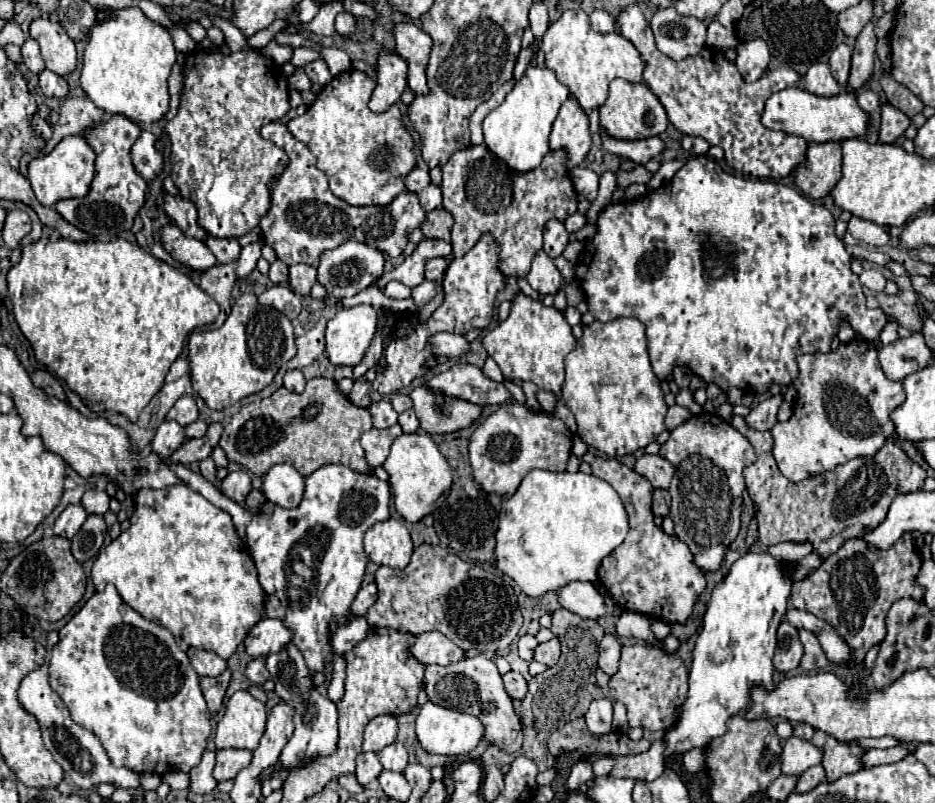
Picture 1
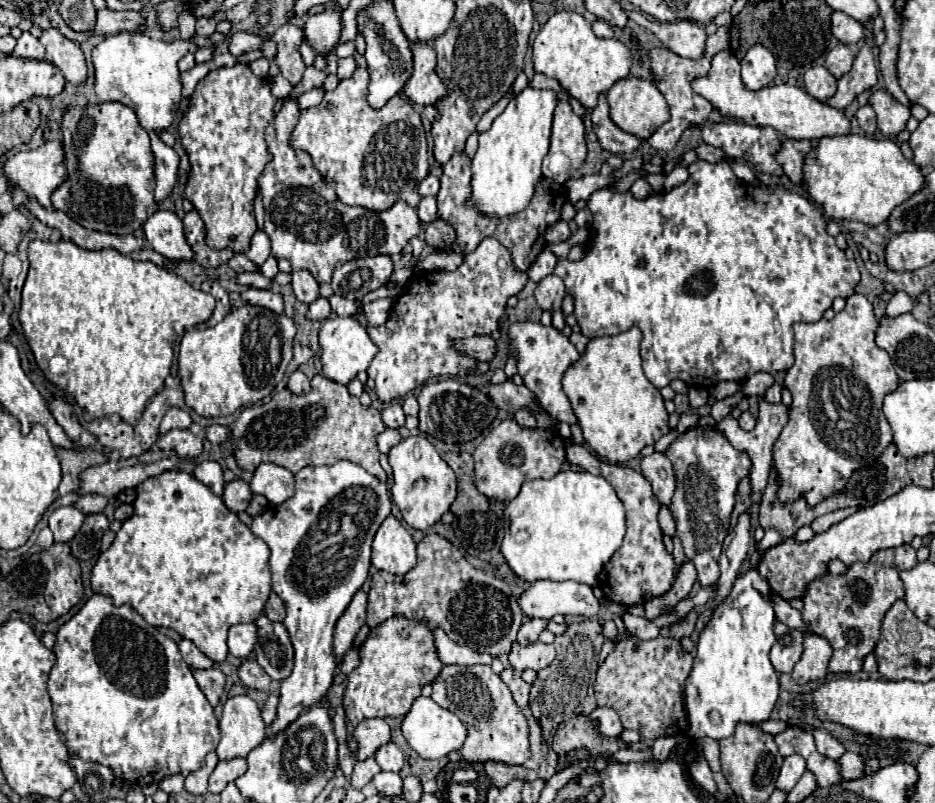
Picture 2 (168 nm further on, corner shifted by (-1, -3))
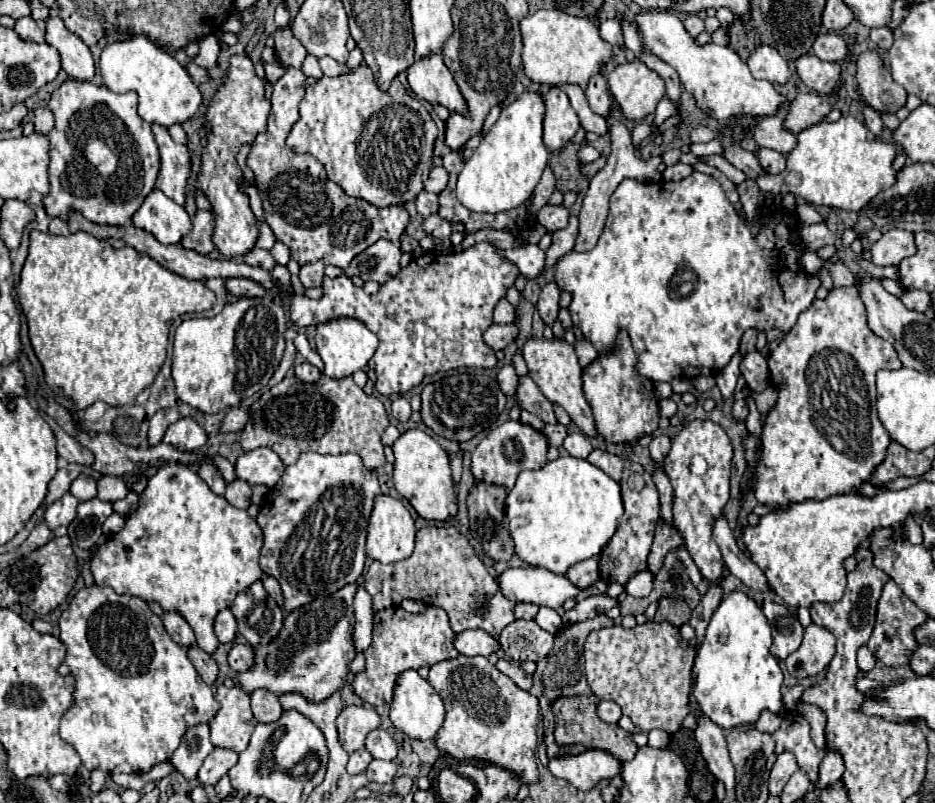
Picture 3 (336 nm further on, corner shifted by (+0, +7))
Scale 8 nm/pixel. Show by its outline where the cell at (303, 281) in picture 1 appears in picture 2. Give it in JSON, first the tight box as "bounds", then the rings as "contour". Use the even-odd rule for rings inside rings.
{"bounds":[292,270,320,302],"contour":[[[300,270],[300,272],[292,272],[292,288],[294,288],[294,294],[300,302],[314,302],[320,298],[320,292],[318,292],[318,282],[314,280],[314,276],[308,272],[308,270]]]}

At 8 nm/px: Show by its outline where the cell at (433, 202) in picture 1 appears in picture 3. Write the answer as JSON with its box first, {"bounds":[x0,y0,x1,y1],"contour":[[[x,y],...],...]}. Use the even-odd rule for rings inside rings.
{"bounds":[417,192,439,218],"contour":[[[421,192],[419,196],[417,196],[417,214],[421,214],[423,218],[427,218],[427,216],[431,216],[431,214],[435,214],[437,210],[439,210],[439,200],[437,200],[437,196],[435,194],[431,194],[431,192]]]}

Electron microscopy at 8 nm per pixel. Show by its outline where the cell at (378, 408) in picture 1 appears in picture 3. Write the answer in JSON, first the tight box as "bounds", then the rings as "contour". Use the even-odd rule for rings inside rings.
{"bounds":[391,396,411,422],"contour":[[[397,396],[393,398],[391,402],[391,416],[399,422],[407,422],[409,416],[411,416],[411,406],[409,406],[409,400],[403,398],[403,396]]]}

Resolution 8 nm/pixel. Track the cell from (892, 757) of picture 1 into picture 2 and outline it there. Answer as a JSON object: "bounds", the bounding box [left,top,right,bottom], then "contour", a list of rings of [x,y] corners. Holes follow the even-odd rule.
{"bounds":[836,752,864,780],"contour":[[[844,752],[836,762],[840,764],[842,780],[856,780],[864,776],[864,758],[858,752]]]}

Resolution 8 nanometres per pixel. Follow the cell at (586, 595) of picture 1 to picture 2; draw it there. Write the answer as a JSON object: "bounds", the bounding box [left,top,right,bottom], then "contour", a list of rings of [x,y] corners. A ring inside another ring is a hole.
{"bounds":[518,580,598,618],"contour":[[[536,580],[518,596],[518,604],[526,616],[536,616],[536,618],[552,618],[556,614],[574,614],[574,616],[580,614],[580,616],[592,618],[598,612],[598,600],[592,594],[592,588],[580,582]]]}

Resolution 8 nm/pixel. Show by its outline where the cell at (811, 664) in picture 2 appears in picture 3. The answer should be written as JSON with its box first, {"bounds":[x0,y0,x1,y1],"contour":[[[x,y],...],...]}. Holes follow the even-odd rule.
{"bounds":[785,624,835,680],"contour":[[[809,624],[805,628],[803,644],[799,646],[799,650],[787,656],[785,666],[793,678],[805,680],[827,668],[833,656],[835,656],[835,636],[827,628]]]}

